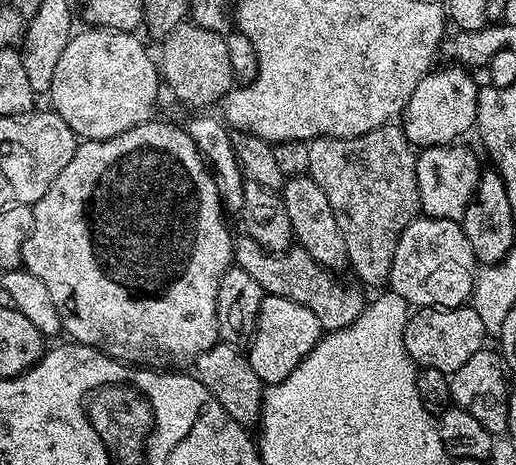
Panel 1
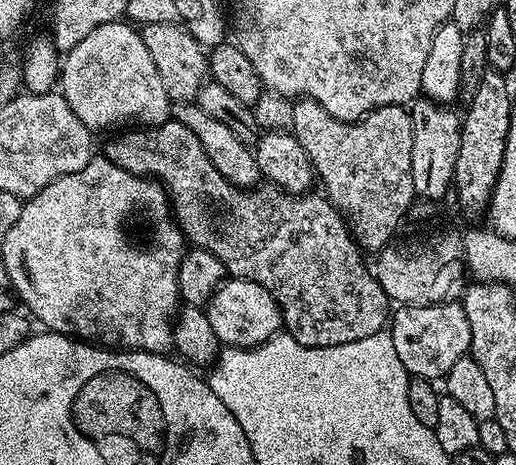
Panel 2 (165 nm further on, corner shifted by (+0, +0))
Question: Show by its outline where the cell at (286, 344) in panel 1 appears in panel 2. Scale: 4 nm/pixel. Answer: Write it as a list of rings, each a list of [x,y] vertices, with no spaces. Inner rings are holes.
[[[239,278],[225,279],[220,289],[208,299],[206,311],[210,327],[220,339],[221,345],[229,348],[256,348],[281,331],[280,307],[274,302],[274,294],[258,282]]]

